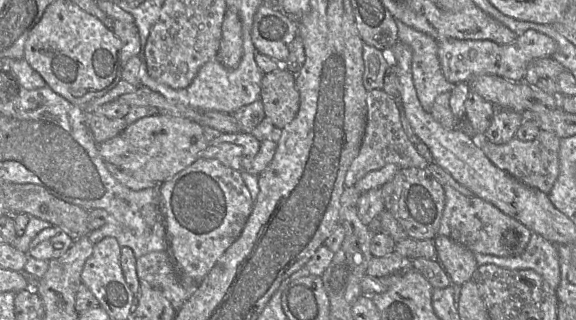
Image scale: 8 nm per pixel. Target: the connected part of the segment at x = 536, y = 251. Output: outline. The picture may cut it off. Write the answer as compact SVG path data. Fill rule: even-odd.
M533 232L525 251L514 257L498 257L475 252L478 265L494 264L508 269L531 269L540 274L548 284L557 289L560 281L560 263L557 246Z

